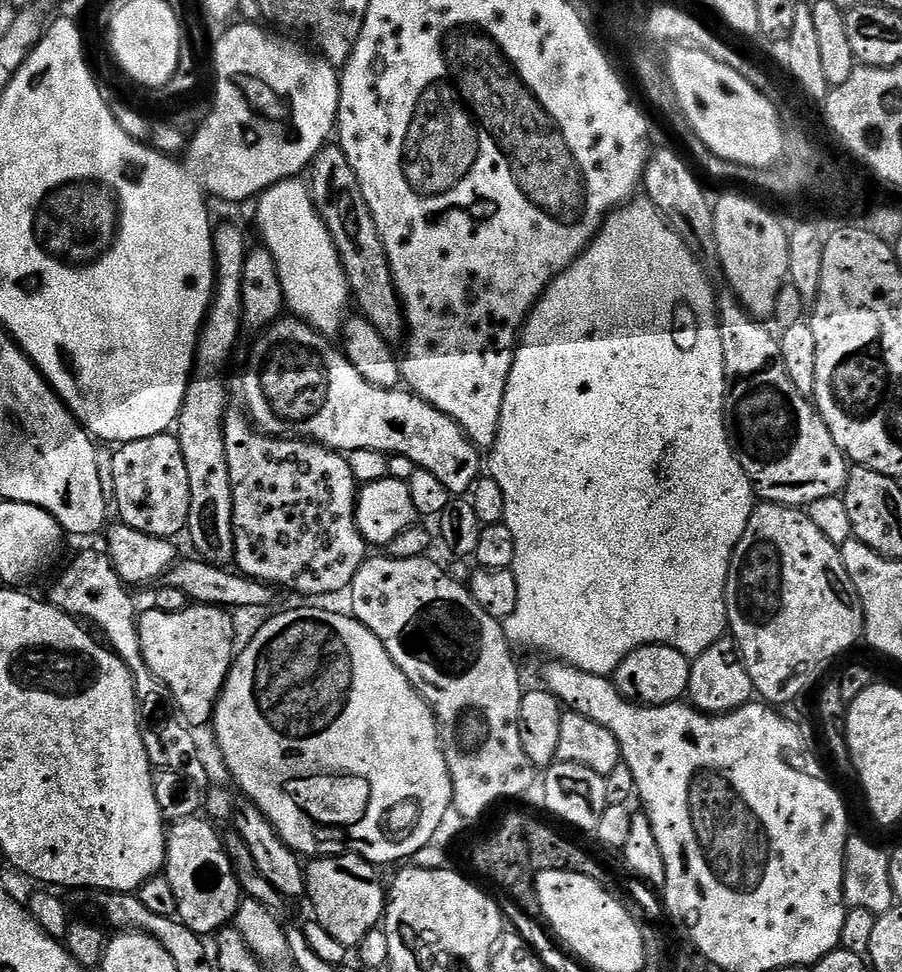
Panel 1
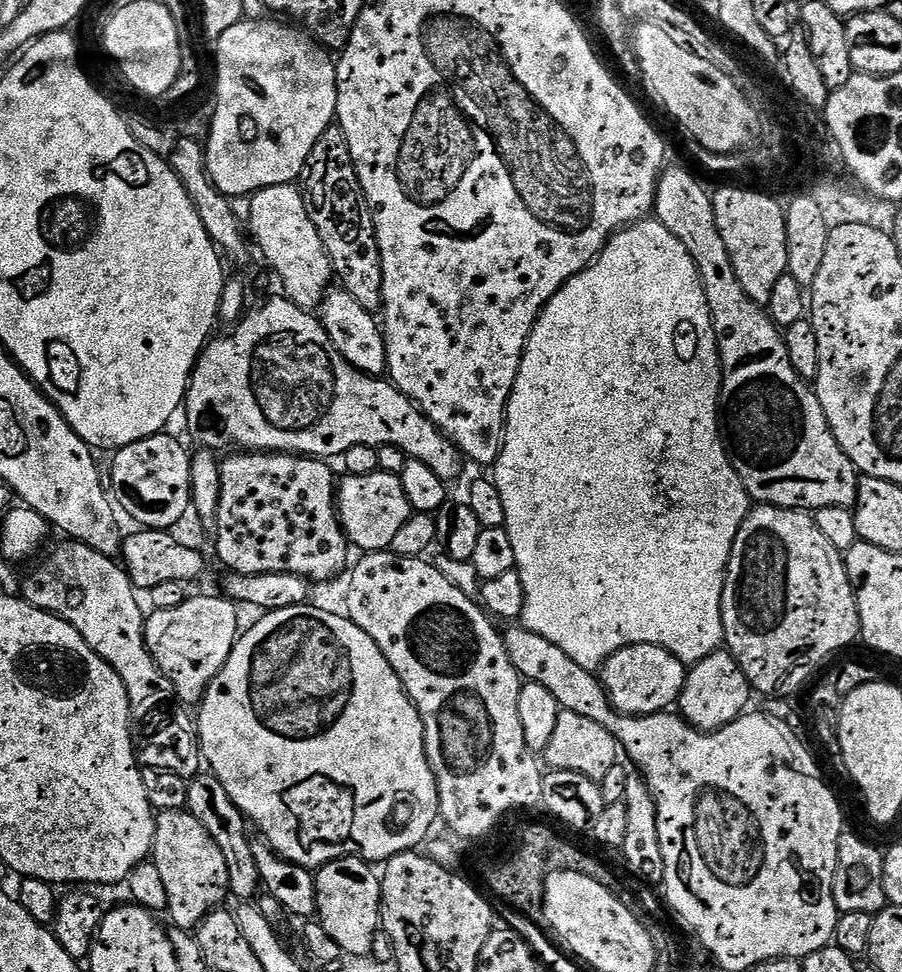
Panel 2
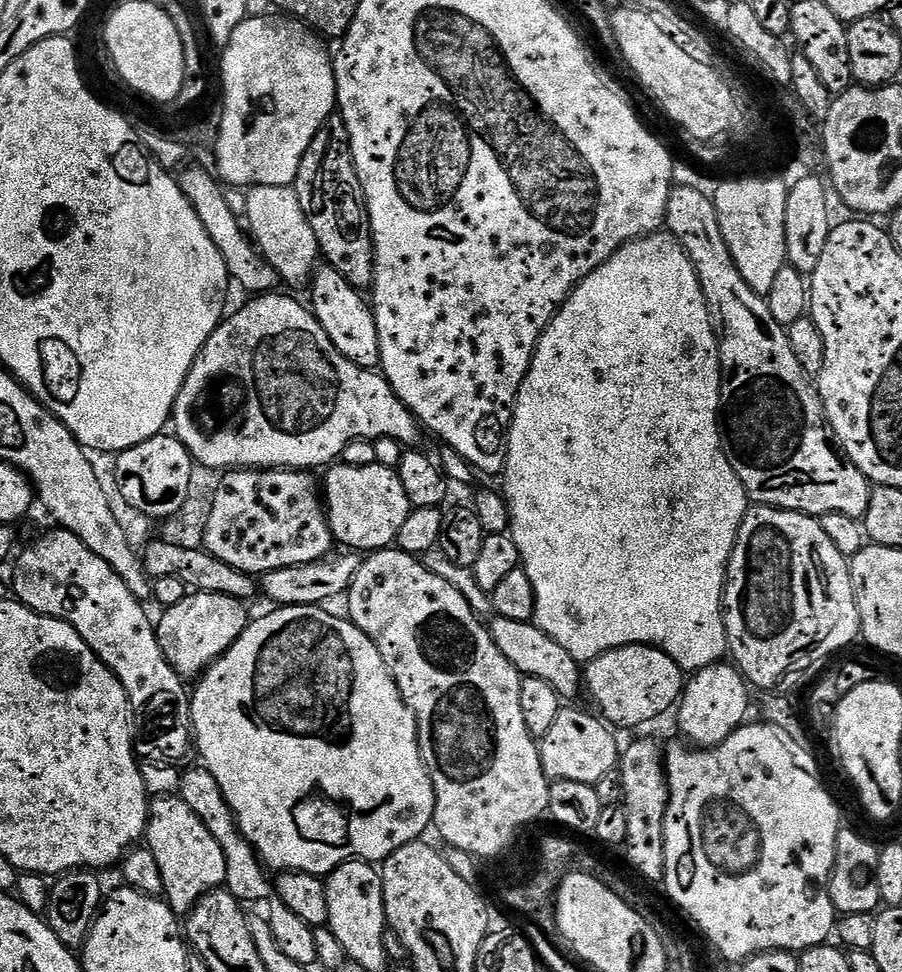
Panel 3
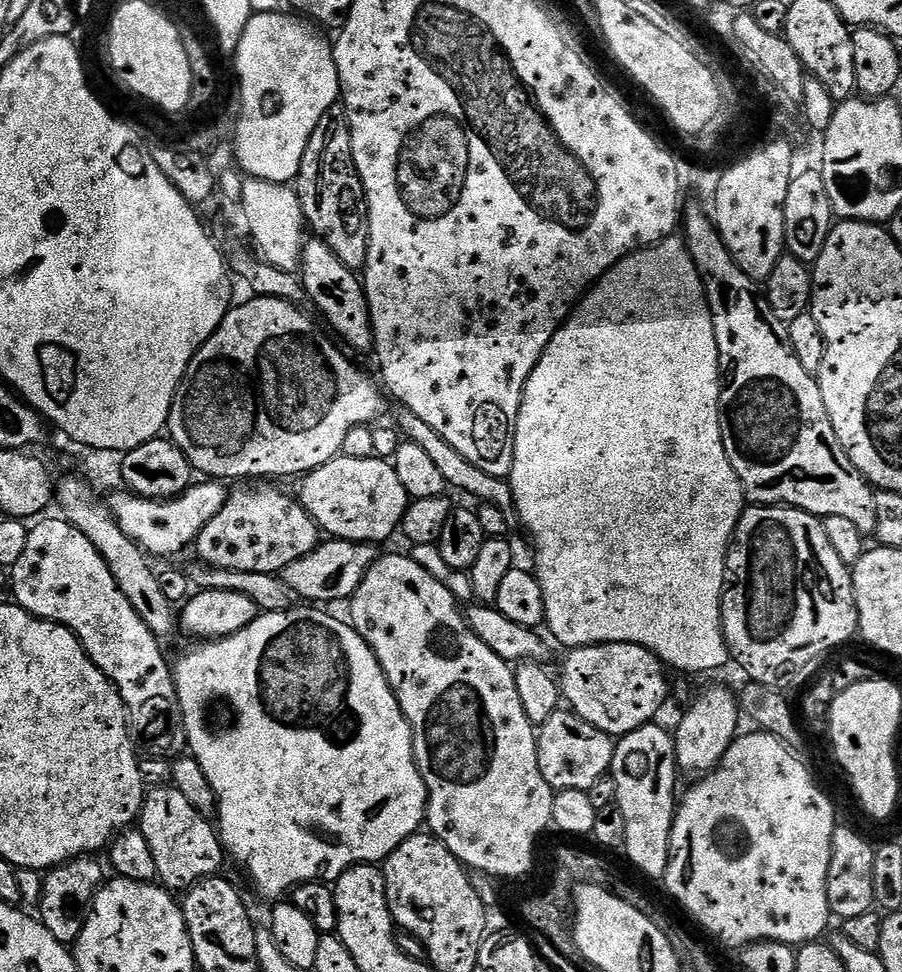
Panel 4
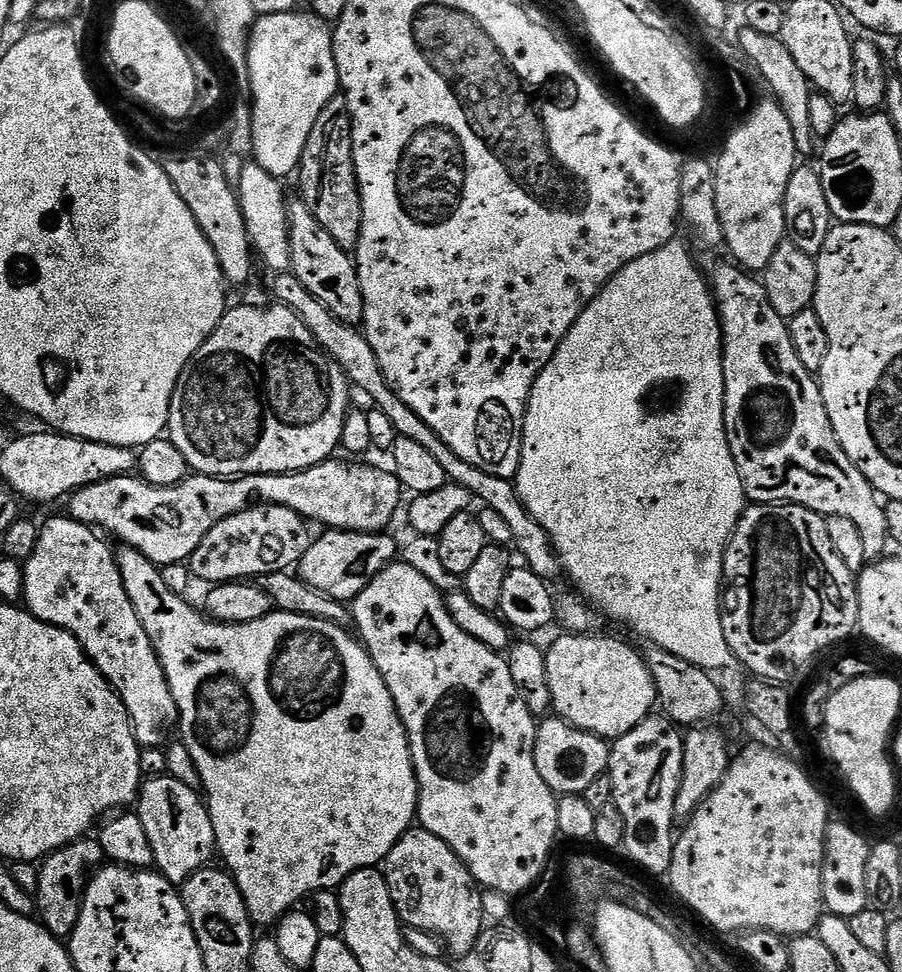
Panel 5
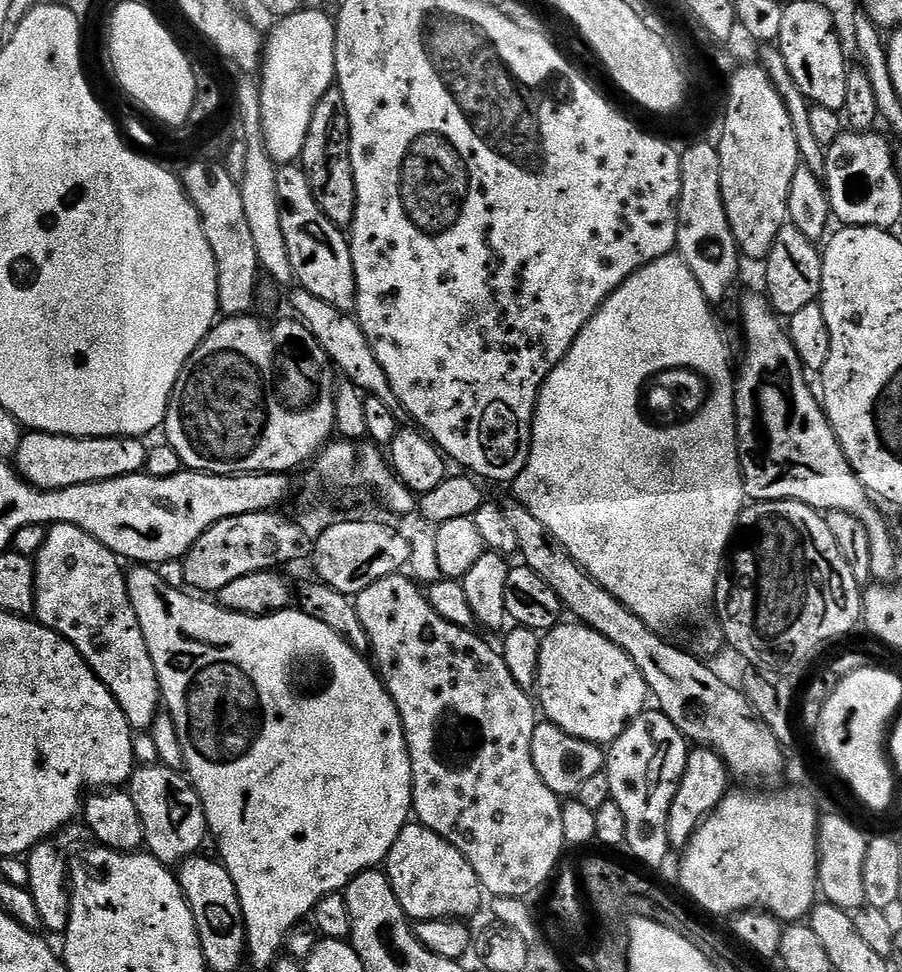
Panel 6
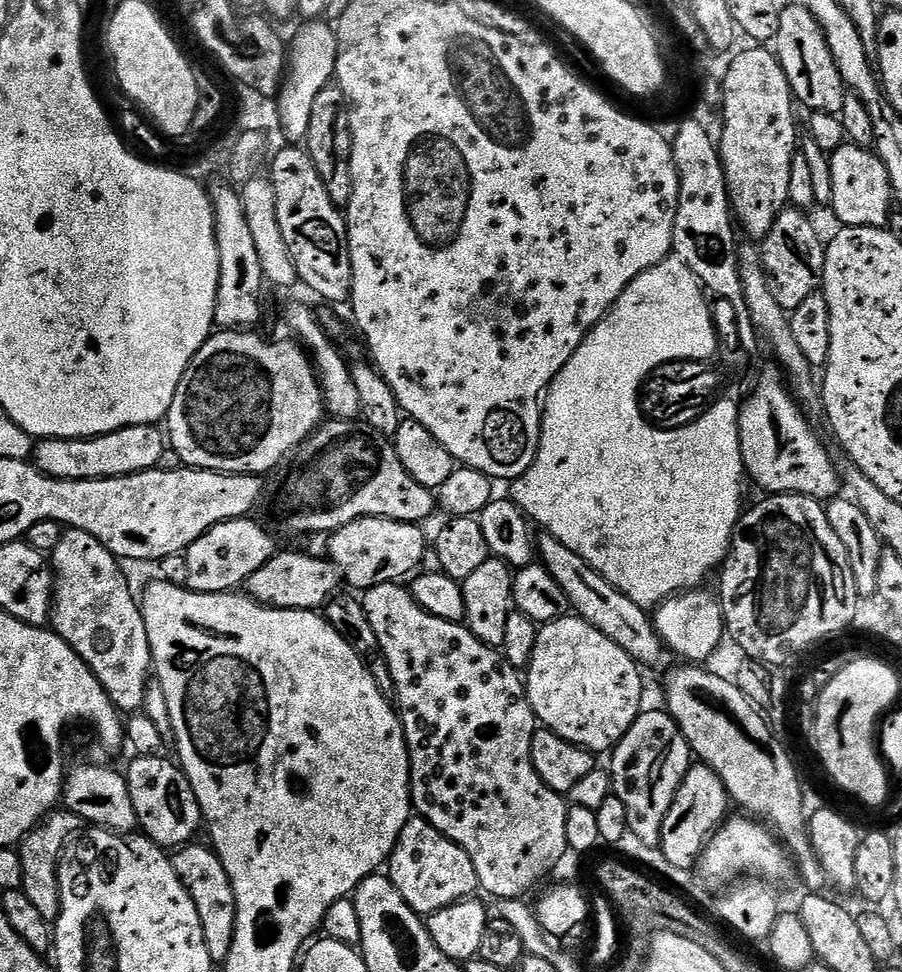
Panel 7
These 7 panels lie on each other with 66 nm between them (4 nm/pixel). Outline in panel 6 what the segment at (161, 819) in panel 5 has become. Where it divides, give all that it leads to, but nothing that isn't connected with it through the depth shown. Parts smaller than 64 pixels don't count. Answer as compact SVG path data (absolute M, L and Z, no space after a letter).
M163 764L140 766L133 771L130 793L137 806L144 831L144 844L154 858L169 866L179 865L187 856L201 851L204 839L209 839L208 819L200 796L183 771L165 768Z

